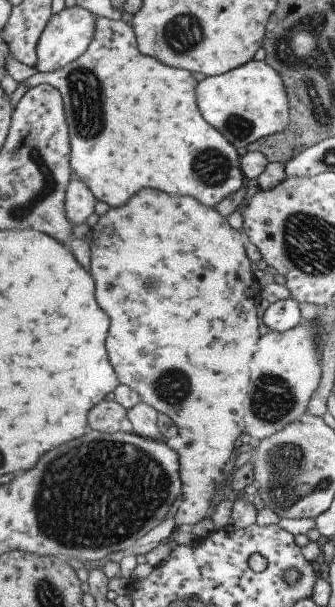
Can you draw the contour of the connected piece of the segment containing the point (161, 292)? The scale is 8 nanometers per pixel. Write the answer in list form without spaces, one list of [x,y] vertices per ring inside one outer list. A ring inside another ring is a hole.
[[[145,187],[133,193],[123,206],[110,208],[105,214],[98,216],[97,222],[91,228],[91,236],[87,238],[87,244],[90,250],[89,272],[93,278],[97,278],[96,302],[101,302],[101,306],[105,306],[106,314],[109,314],[108,361],[113,362],[113,366],[117,366],[117,378],[121,378],[122,385],[131,387],[141,401],[158,413],[169,417],[177,427],[176,436],[166,440],[166,443],[178,454],[178,475],[182,486],[180,498],[176,500],[173,509],[174,524],[176,528],[188,529],[190,525],[199,522],[208,514],[207,508],[214,502],[214,484],[220,477],[221,467],[232,453],[237,436],[244,430],[242,409],[249,384],[248,362],[256,350],[260,337],[257,331],[259,320],[255,313],[260,297],[260,285],[254,280],[250,261],[245,255],[245,238],[240,230],[231,228],[225,217],[219,215],[214,207],[203,206],[188,196],[170,195]]]

